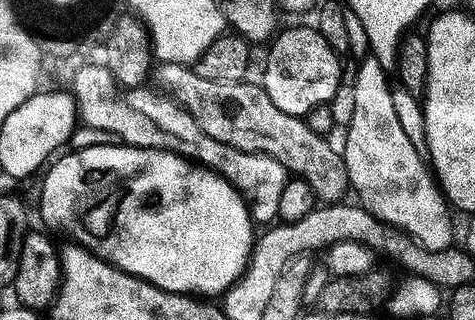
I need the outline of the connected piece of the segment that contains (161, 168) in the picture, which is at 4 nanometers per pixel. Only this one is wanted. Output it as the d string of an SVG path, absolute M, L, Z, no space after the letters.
M129 145L112 146L82 147L73 150L71 152L73 155L68 155L69 153L61 154L47 168L46 174L43 176L43 179L45 178L44 192L40 195L40 215L44 218L45 225L53 227L56 231L61 231L64 235L69 235L72 238L69 240L73 244L91 251L93 255L97 255L102 261L109 263L111 267L117 267L119 271L130 273L158 289L169 291L175 295L190 295L193 297L212 297L208 295L216 295L216 297L223 297L247 271L248 265L252 261L252 253L256 250L258 242L258 227L252 218L252 213L245 202L245 198L216 171L197 165L181 154L168 150L158 151Z

